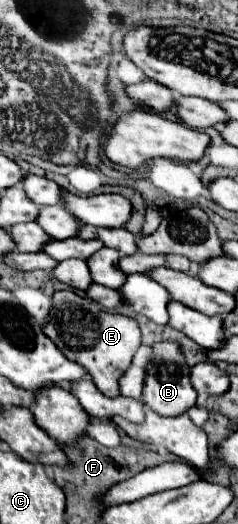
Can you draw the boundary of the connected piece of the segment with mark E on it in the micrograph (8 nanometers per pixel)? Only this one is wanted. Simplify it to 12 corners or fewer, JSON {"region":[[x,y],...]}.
{"region":[[77,290],[53,294],[43,332],[107,398],[141,346],[133,318]]}

